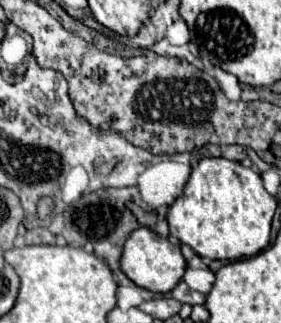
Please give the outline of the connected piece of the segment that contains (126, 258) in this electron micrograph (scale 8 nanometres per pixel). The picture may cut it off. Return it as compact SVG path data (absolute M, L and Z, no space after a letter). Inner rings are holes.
M140 226L136 232L132 232L132 236L126 240L124 244L124 252L122 252L122 272L140 288L146 288L150 292L158 292L158 294L166 294L170 292L184 276L186 272L186 260L180 252L178 244L172 244L170 240L158 236L156 232L152 232L146 226Z

